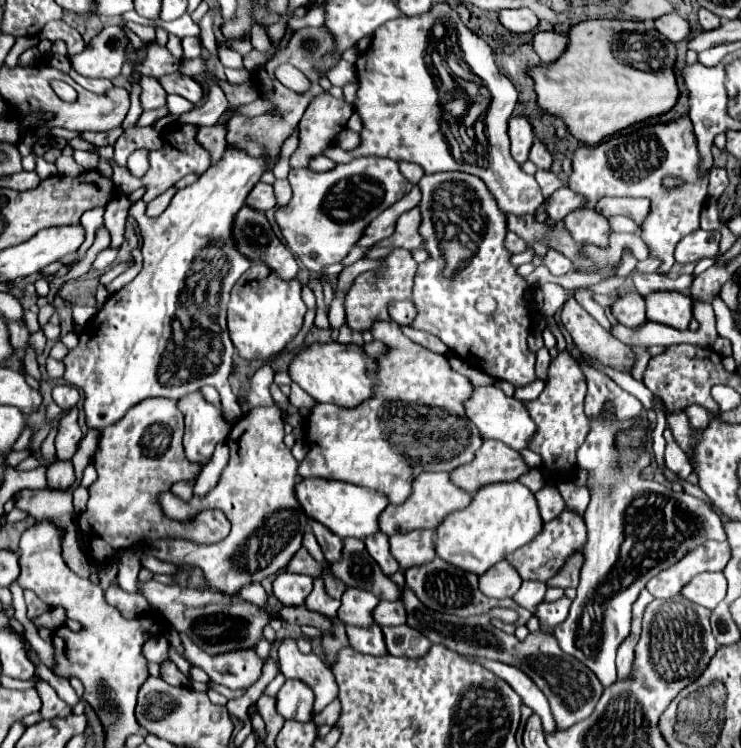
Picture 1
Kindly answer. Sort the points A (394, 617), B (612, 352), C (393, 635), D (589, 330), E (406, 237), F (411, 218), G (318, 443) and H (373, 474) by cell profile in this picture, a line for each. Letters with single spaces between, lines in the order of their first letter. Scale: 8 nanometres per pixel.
A
B D
C
E F
G H

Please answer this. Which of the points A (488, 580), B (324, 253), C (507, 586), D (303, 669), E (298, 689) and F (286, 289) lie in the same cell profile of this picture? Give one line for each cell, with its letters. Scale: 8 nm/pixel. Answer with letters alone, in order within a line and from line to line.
A C
B
D
E
F

